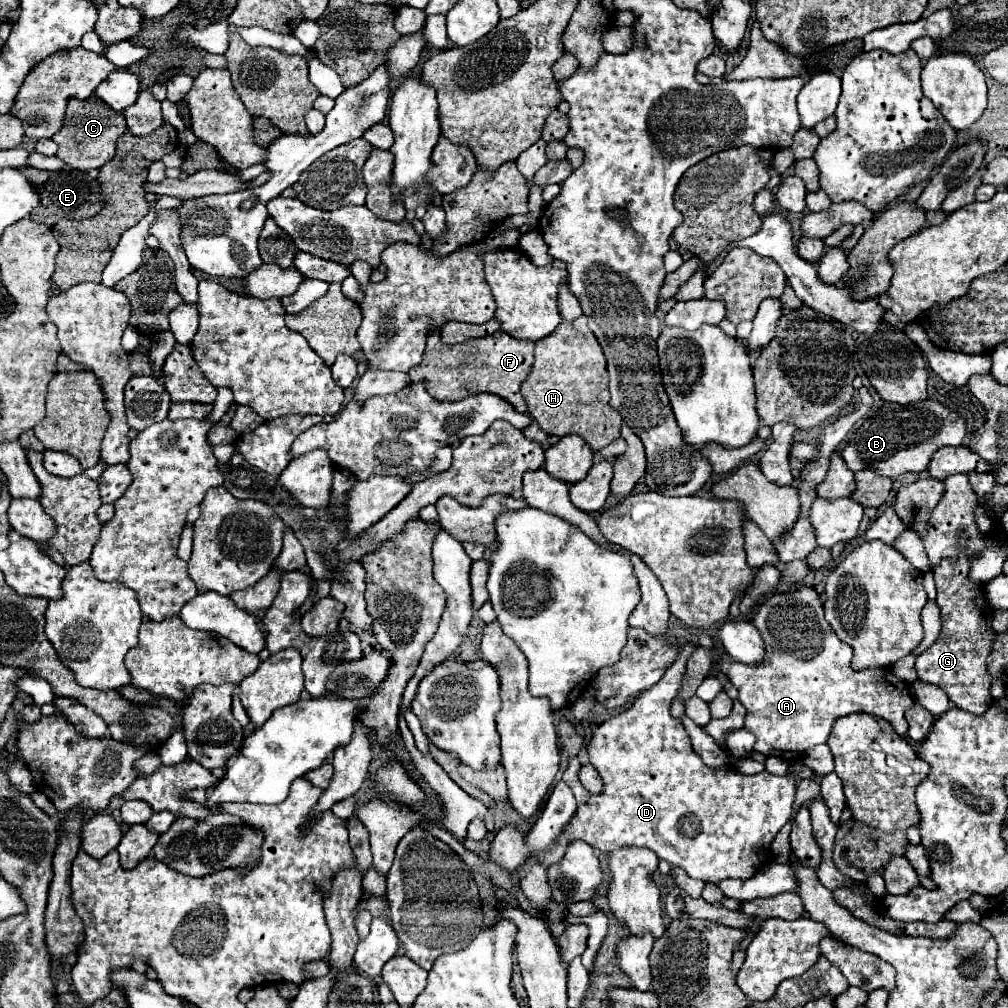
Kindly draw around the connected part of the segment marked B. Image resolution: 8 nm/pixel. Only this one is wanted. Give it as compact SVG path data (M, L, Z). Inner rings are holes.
M924 400L920 404L892 404L892 402L884 402L884 406L880 410L876 410L870 418L864 420L864 424L854 432L854 436L848 440L848 444L842 450L842 458L846 462L846 466L852 472L858 470L872 470L880 476L888 476L892 480L896 480L900 474L912 472L912 474L920 474L926 470L932 454L942 448L942 446L960 446L962 440L966 436L966 422L962 416L958 416L954 410L944 408L940 402L936 400Z

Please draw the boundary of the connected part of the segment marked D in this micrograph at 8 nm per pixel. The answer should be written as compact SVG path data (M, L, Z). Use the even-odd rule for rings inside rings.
M686 644L680 656L676 658L676 662L666 670L666 688L654 686L642 692L626 712L612 716L610 720L606 720L604 724L592 730L588 756L590 756L590 764L594 764L594 768L604 780L604 790L598 796L592 796L586 788L572 788L578 808L576 814L572 816L574 820L570 820L564 832L558 836L556 846L548 852L536 852L528 848L526 836L514 824L506 824L498 830L496 840L492 842L490 860L498 862L508 872L514 872L524 858L536 856L548 868L564 856L566 844L570 844L576 838L584 840L586 844L602 852L612 852L624 846L648 848L656 852L660 860L666 860L672 866L680 866L682 870L686 870L690 878L702 882L720 882L726 878L748 880L762 866L774 860L770 852L770 844L778 834L778 830L792 818L796 782L788 774L774 776L764 770L760 774L746 776L740 774L734 766L710 768L700 760L700 756L692 750L690 736L684 730L682 722L672 720L670 714L670 704L680 694L680 680L684 678L686 660L692 652L694 646Z

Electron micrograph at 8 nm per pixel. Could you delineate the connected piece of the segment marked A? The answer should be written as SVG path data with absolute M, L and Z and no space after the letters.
M812 586L772 594L754 612L752 624L762 634L766 646L764 660L758 666L746 666L722 652L716 658L716 666L740 692L738 700L748 710L744 728L756 736L756 752L783 759L796 758L808 748L826 742L834 720L852 712L868 712L890 720L892 728L900 736L906 736L904 710L914 704L910 690L904 682L892 686L886 680L888 670L870 668L856 672L850 668L852 648L824 620L820 594Z

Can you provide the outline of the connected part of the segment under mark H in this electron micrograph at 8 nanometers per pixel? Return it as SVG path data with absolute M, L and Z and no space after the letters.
M580 316L570 324L562 322L550 336L536 342L534 366L522 384L522 396L528 404L530 416L548 434L578 434L594 452L620 438L622 418L610 408L606 358L596 336L588 328L586 316Z

